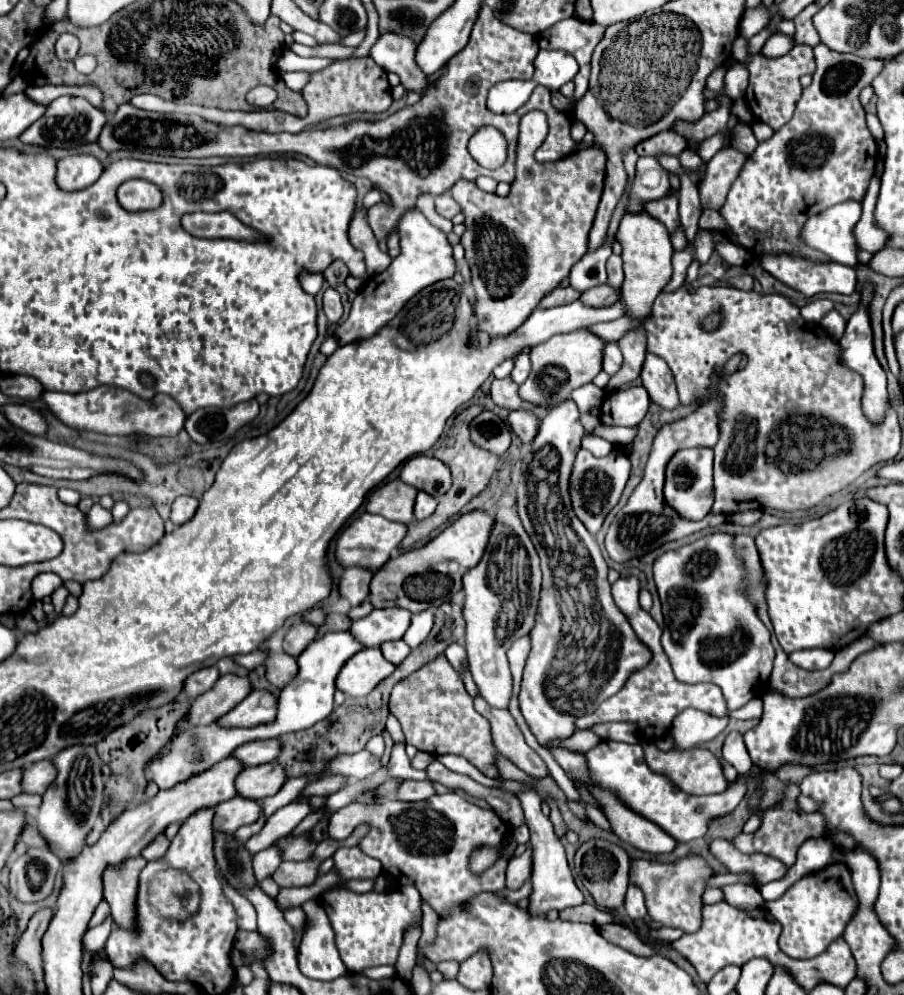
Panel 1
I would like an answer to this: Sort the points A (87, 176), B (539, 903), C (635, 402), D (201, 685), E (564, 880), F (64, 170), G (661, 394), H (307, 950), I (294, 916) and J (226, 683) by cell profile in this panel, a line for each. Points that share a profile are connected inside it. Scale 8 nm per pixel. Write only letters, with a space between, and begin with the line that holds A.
A F
B E
C
D
G
H
I
J

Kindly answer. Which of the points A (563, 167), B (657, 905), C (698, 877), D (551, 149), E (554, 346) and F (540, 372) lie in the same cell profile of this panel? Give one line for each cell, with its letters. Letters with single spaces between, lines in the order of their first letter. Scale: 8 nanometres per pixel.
A
B C
D
E F

